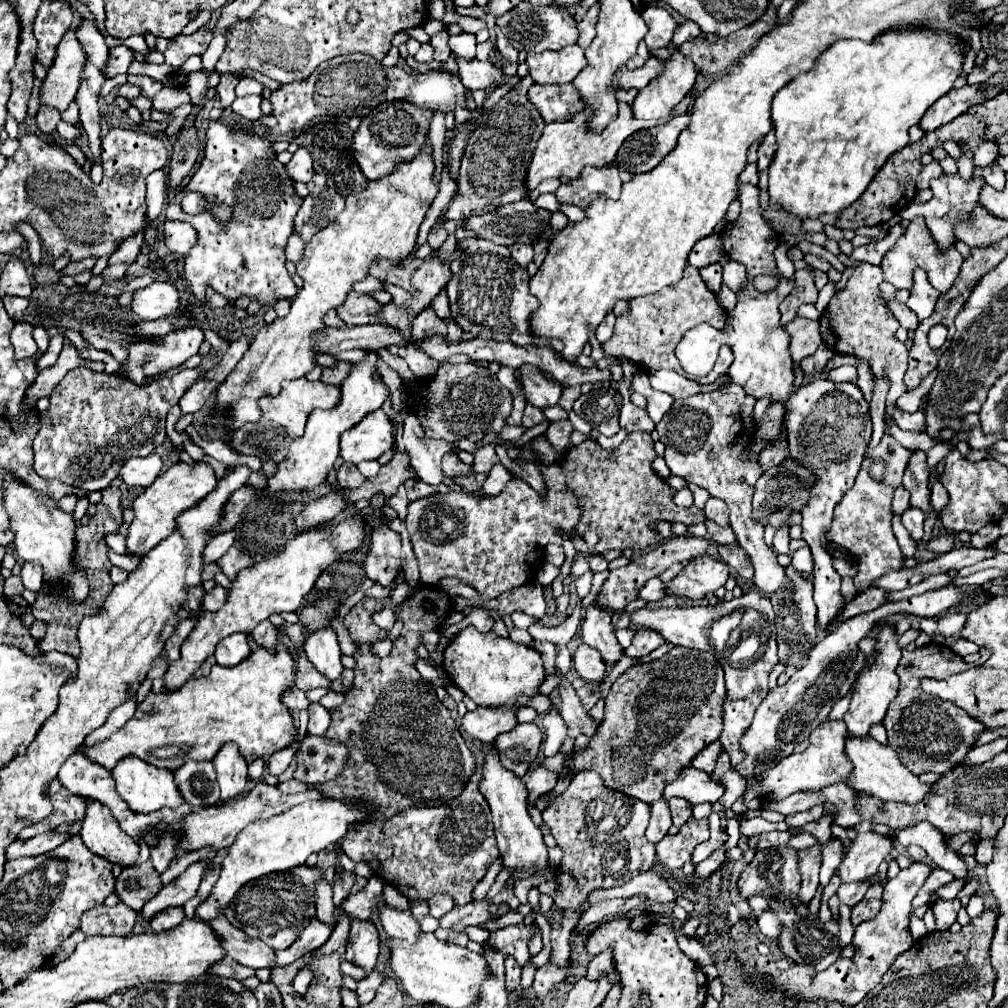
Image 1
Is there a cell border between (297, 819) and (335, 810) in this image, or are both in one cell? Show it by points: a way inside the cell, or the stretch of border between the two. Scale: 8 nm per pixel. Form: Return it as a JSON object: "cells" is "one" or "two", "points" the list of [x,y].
{"cells":"one","points":[[325,820]]}

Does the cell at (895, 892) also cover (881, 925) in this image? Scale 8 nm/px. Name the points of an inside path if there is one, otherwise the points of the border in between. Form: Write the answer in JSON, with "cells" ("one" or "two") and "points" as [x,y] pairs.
{"cells":"one","points":[[889,909]]}

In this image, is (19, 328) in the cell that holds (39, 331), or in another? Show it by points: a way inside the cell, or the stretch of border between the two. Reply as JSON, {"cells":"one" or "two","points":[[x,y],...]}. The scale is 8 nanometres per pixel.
{"cells":"two","points":[[34,323],[33,337],[38,346],[38,351],[34,356]]}

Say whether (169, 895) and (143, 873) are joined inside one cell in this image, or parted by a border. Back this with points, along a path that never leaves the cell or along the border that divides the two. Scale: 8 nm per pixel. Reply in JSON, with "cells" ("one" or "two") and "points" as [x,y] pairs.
{"cells":"two","points":[[139,915],[144,904],[154,898],[154,896],[157,896],[163,886]]}

